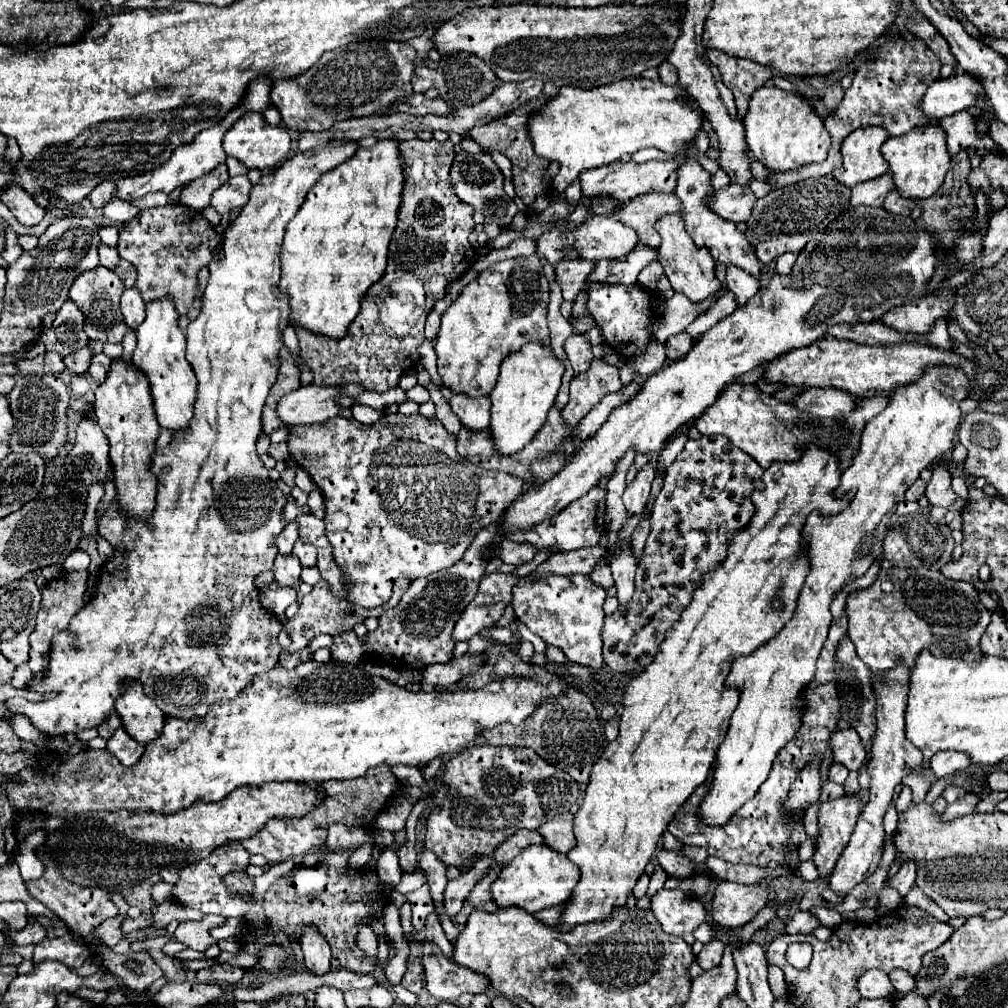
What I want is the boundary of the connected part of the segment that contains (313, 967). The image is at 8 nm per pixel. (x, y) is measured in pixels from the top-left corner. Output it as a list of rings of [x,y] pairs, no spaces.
[[[307,930],[301,936],[301,950],[305,954],[305,966],[311,974],[323,976],[331,970],[331,950],[327,940],[323,940],[323,934],[317,930]]]

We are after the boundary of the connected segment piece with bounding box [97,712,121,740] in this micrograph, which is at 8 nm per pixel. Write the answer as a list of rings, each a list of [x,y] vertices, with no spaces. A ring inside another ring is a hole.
[[[111,712],[111,716],[109,716],[109,720],[103,720],[103,724],[97,728],[99,730],[99,736],[101,738],[109,738],[117,728],[121,726],[121,720],[119,720],[119,714],[117,712]]]

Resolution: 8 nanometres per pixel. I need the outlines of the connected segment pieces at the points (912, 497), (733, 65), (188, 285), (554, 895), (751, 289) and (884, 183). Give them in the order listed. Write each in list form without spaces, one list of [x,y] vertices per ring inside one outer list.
[[[917,478],[917,480],[911,484],[911,488],[907,490],[907,500],[909,500],[909,502],[917,502],[917,500],[925,494],[925,486],[927,486],[927,482],[923,482],[921,478]]]
[[[707,50],[707,58],[711,60],[711,64],[715,64],[723,76],[725,86],[729,86],[733,90],[735,102],[739,106],[739,118],[745,116],[747,112],[747,102],[751,98],[751,94],[761,88],[767,80],[771,80],[771,70],[763,68],[761,64],[755,64],[751,60],[743,60],[743,58],[735,58],[735,56],[727,56],[725,52],[719,50]]]
[[[167,204],[141,210],[133,220],[119,226],[119,256],[137,268],[135,286],[145,302],[161,296],[173,296],[179,314],[187,314],[195,298],[195,278],[201,266],[209,266],[213,250],[219,248],[221,236],[207,218],[183,204]]]
[[[545,844],[527,846],[511,864],[503,866],[497,880],[491,886],[493,900],[497,906],[521,906],[527,912],[539,912],[543,908],[551,908],[557,904],[563,904],[571,898],[571,892],[575,884],[579,882],[579,868],[567,860],[567,854],[555,852],[553,848],[547,848]]]
[[[725,264],[725,266],[727,266],[727,272],[725,272],[727,286],[737,296],[737,304],[743,306],[759,290],[759,280],[755,276],[751,278],[747,272],[743,272],[741,268],[735,268],[733,264]]]
[[[887,172],[885,176],[879,176],[877,180],[869,180],[869,182],[861,182],[857,186],[853,186],[851,190],[851,206],[883,206],[885,196],[895,188],[895,184],[891,184],[891,174]]]

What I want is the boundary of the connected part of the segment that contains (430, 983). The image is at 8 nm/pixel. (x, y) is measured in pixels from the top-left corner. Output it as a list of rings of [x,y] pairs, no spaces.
[[[433,942],[423,946],[423,968],[425,988],[441,1002],[455,1002],[463,992],[481,994],[489,986],[487,976],[449,962]]]

